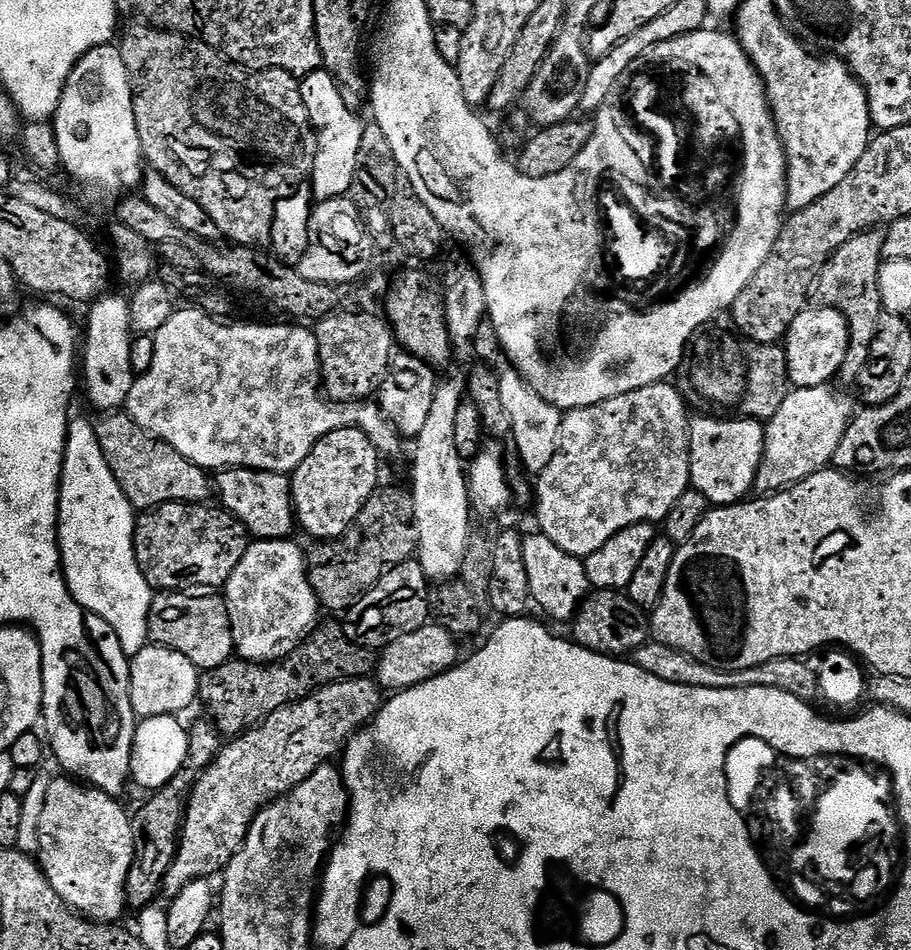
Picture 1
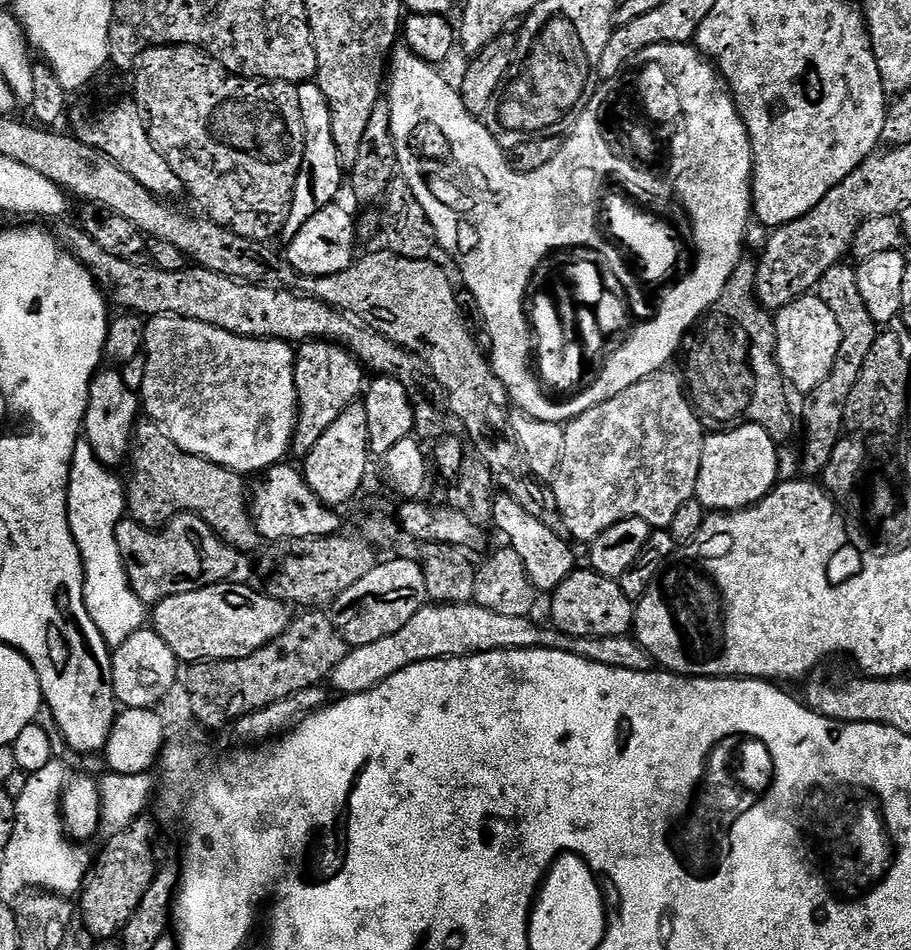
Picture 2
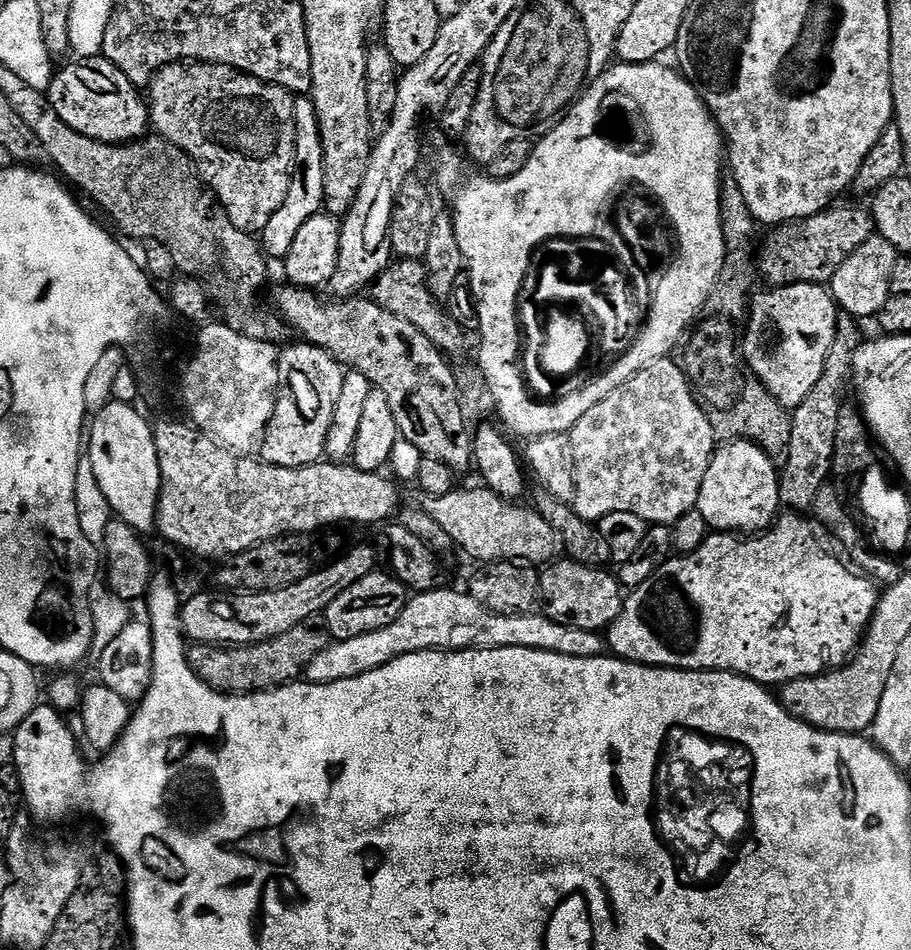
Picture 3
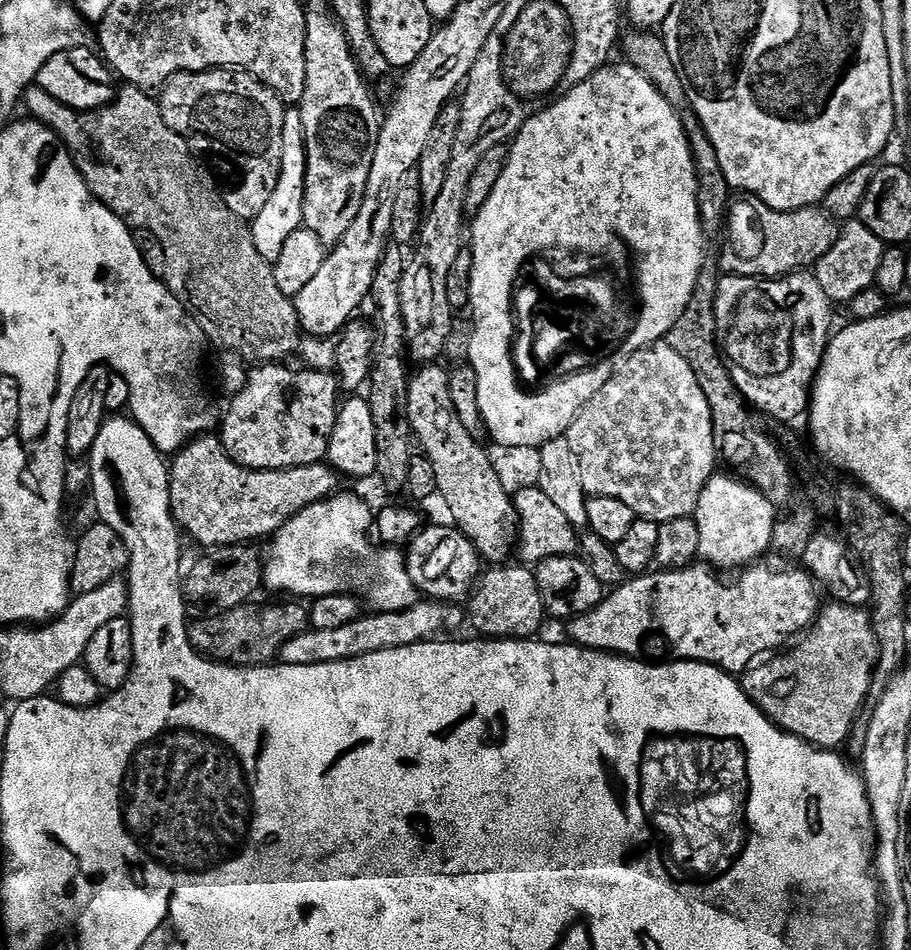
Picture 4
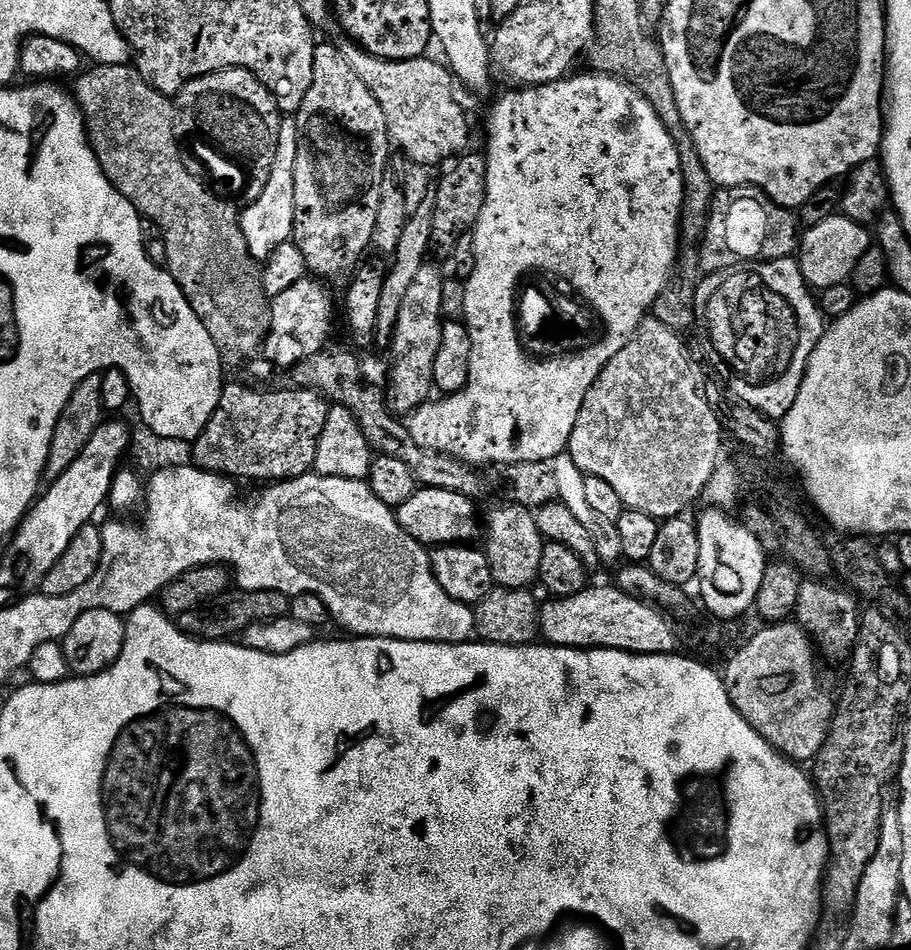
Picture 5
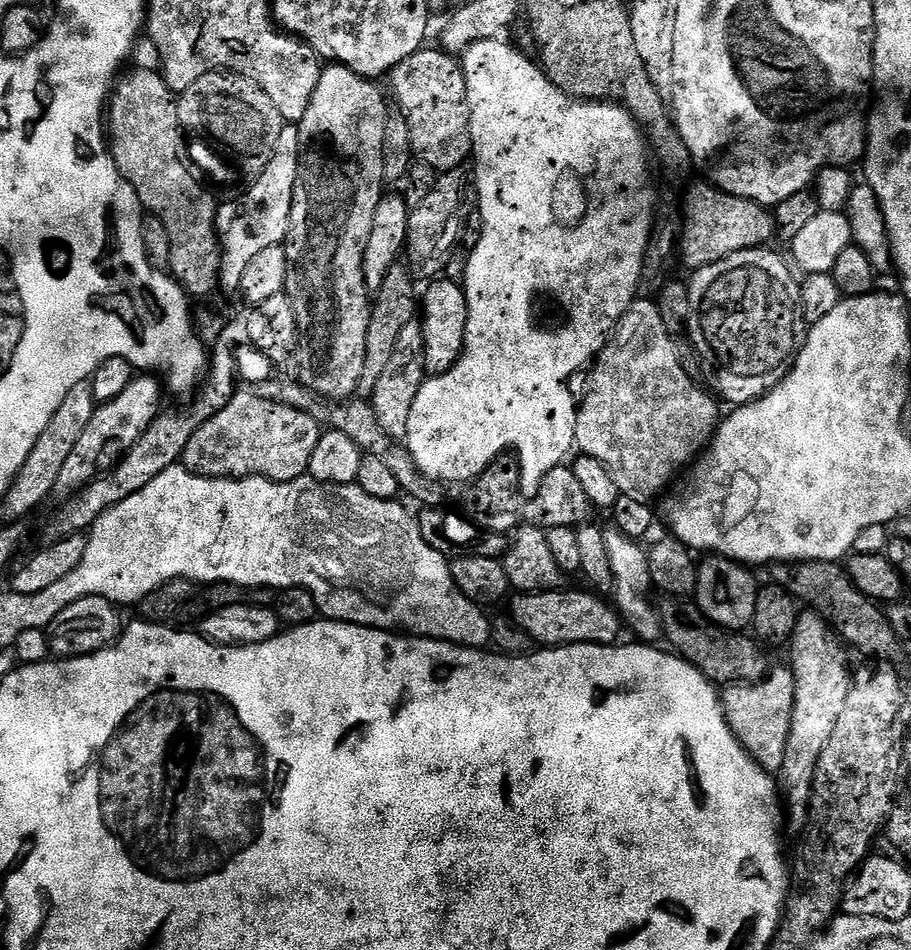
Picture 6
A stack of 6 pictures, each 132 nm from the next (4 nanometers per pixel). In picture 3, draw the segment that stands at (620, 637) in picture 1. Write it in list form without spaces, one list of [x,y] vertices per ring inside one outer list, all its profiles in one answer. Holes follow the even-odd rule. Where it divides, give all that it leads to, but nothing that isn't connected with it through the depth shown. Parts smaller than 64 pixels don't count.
[[[557,559],[540,572],[540,604],[544,615],[562,626],[582,626],[582,630],[603,633],[624,605],[626,595],[619,579],[588,562]]]

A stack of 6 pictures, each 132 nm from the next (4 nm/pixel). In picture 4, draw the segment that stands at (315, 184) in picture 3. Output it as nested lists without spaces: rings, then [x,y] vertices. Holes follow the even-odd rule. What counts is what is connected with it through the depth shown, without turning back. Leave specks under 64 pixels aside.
[[[292,106],[285,111],[282,126],[282,170],[278,178],[278,186],[274,186],[274,194],[270,194],[270,202],[250,222],[254,246],[258,246],[258,254],[266,258],[266,262],[276,264],[278,254],[282,254],[282,246],[286,246],[286,238],[294,234],[304,223],[304,187],[306,186],[306,142],[302,130],[302,114],[299,107]]]

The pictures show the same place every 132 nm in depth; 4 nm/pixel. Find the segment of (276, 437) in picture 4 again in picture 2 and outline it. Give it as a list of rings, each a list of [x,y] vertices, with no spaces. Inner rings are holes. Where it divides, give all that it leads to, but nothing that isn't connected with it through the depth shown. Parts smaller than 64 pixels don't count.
[[[309,339],[296,348],[297,413],[296,431],[292,434],[291,451],[293,453],[297,452],[297,457],[303,458],[307,456],[309,450],[314,446],[314,442],[318,442],[318,438],[322,438],[322,434],[326,434],[326,426],[330,426],[330,422],[334,422],[334,418],[338,418],[338,414],[342,414],[342,410],[346,410],[361,399],[366,388],[364,375],[366,375],[364,365],[347,348],[335,342]]]

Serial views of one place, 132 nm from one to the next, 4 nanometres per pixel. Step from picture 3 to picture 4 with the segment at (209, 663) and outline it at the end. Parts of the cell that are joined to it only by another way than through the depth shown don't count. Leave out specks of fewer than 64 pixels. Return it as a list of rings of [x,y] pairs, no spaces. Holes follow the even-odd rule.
[[[249,602],[234,610],[226,610],[217,616],[202,616],[193,619],[188,625],[188,641],[201,656],[207,656],[208,659],[217,662],[234,664],[242,668],[254,668],[273,663],[279,657],[282,646],[286,646],[286,642],[290,642],[290,638],[298,638],[298,634],[309,631],[310,612],[305,605],[303,608],[300,605],[303,603],[300,602],[292,602],[296,604],[256,603]]]

